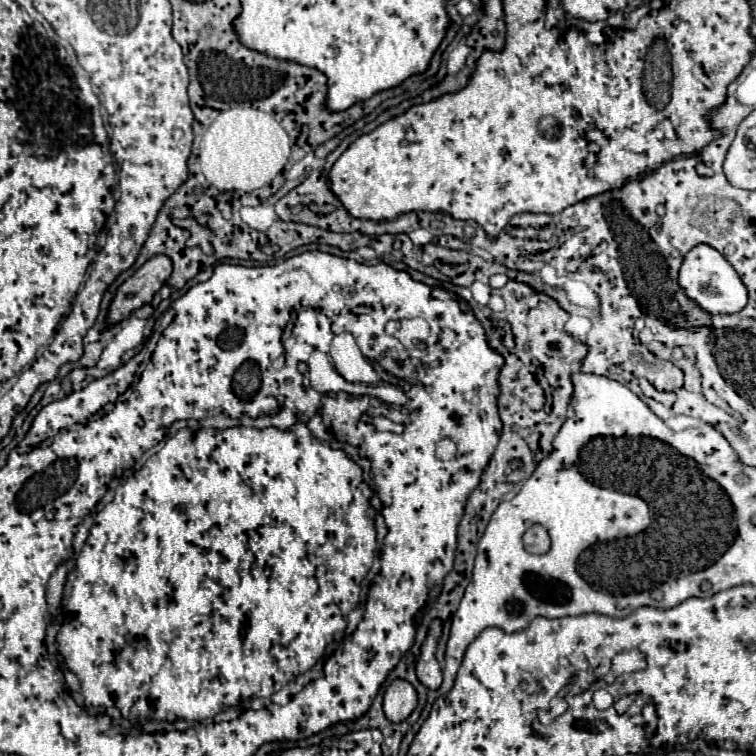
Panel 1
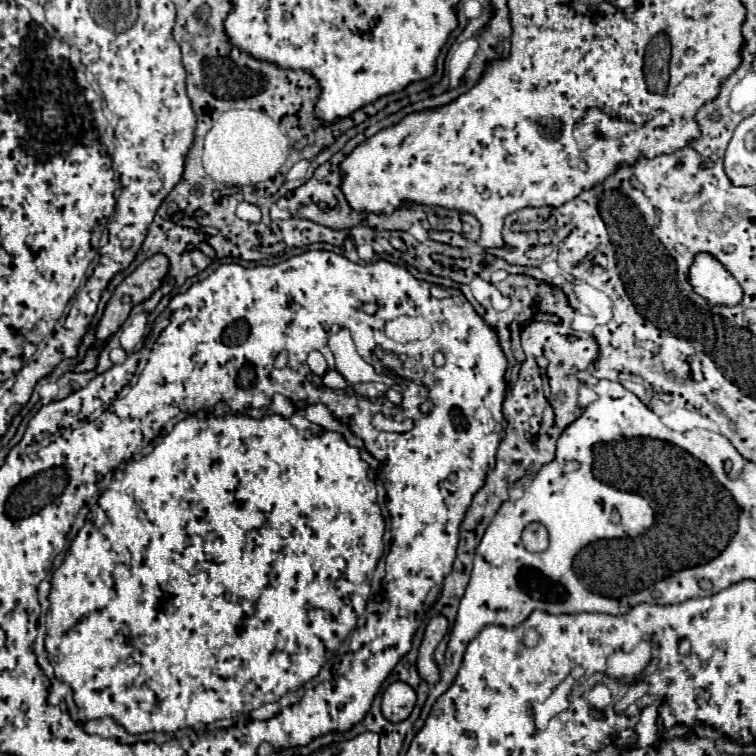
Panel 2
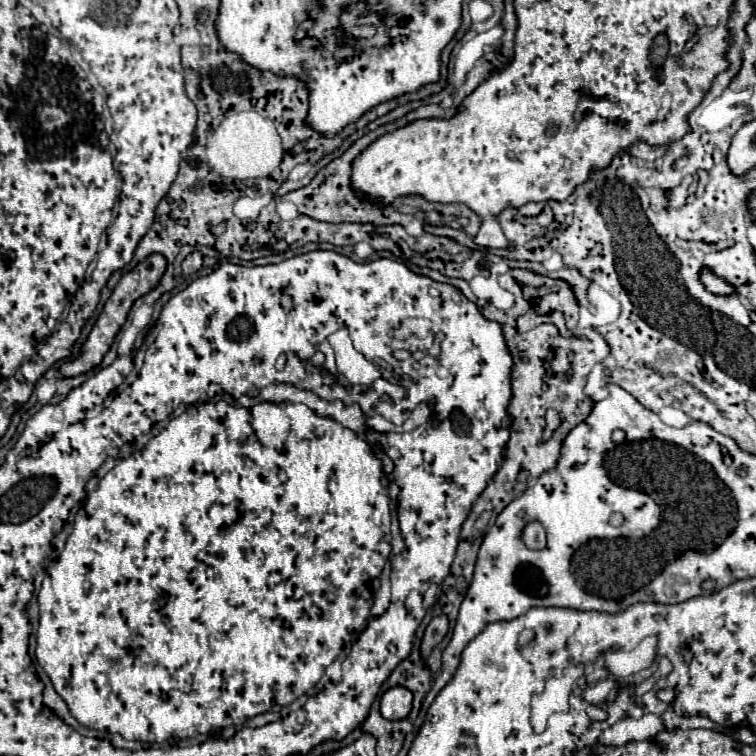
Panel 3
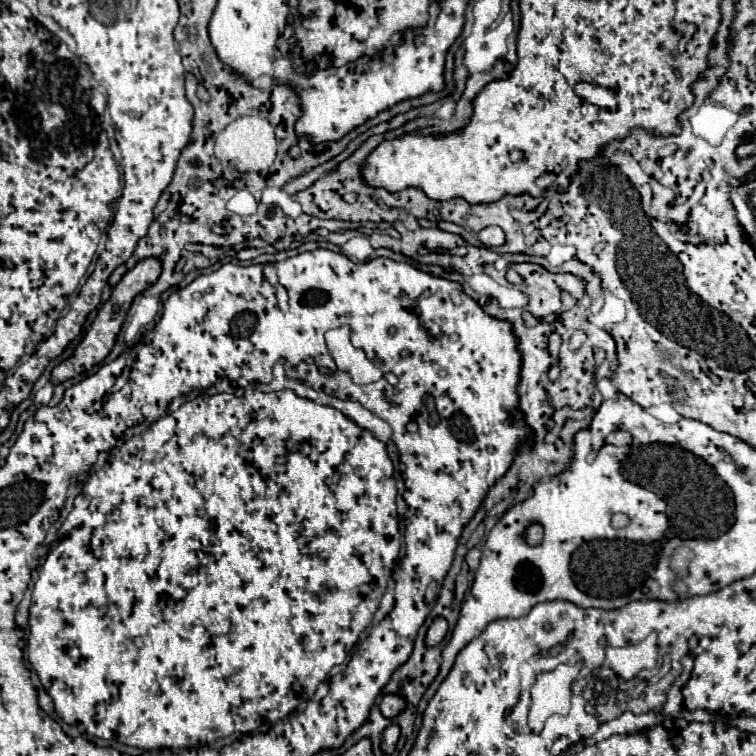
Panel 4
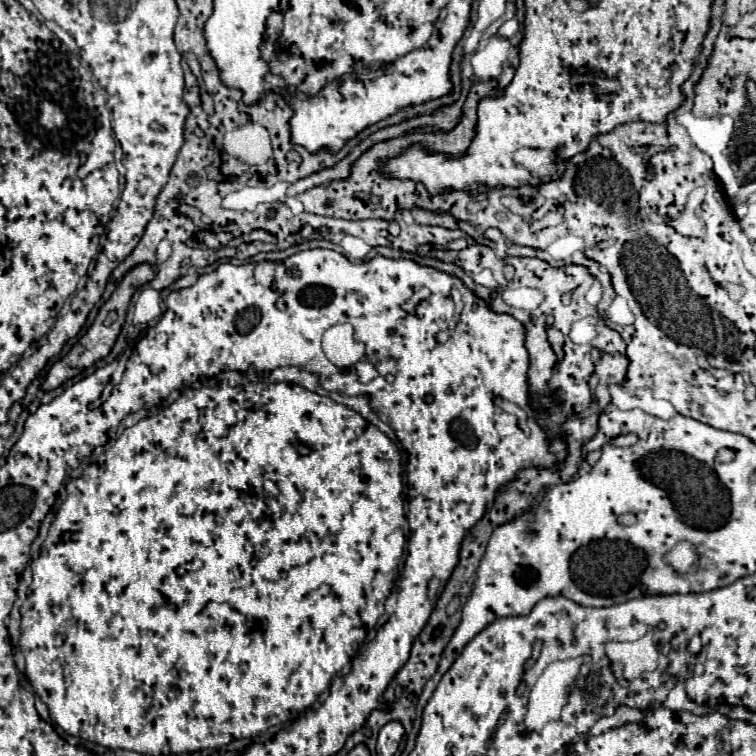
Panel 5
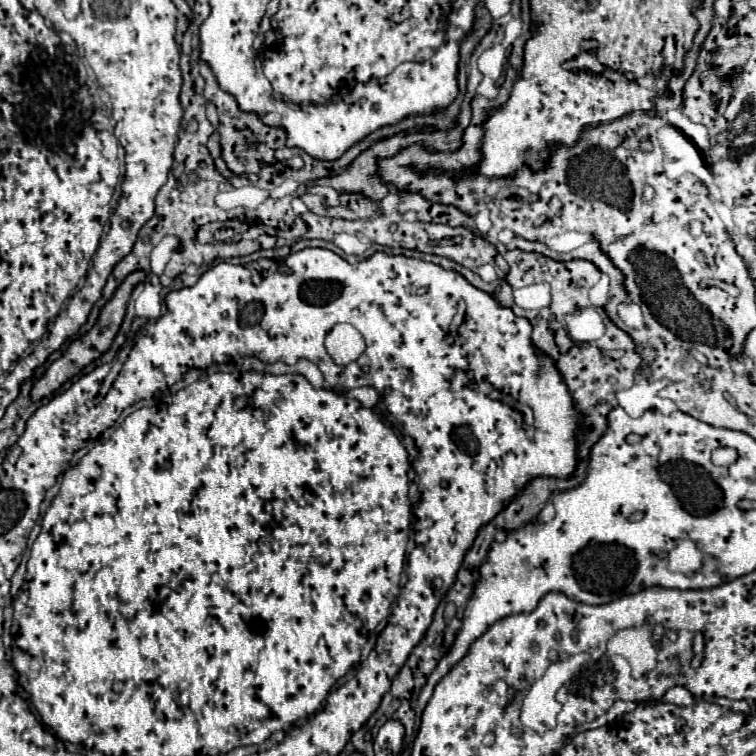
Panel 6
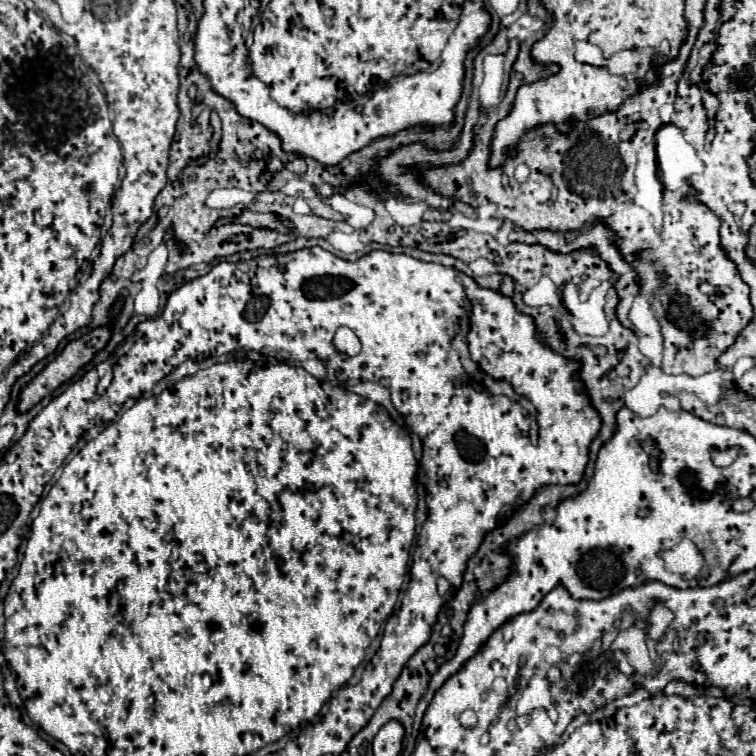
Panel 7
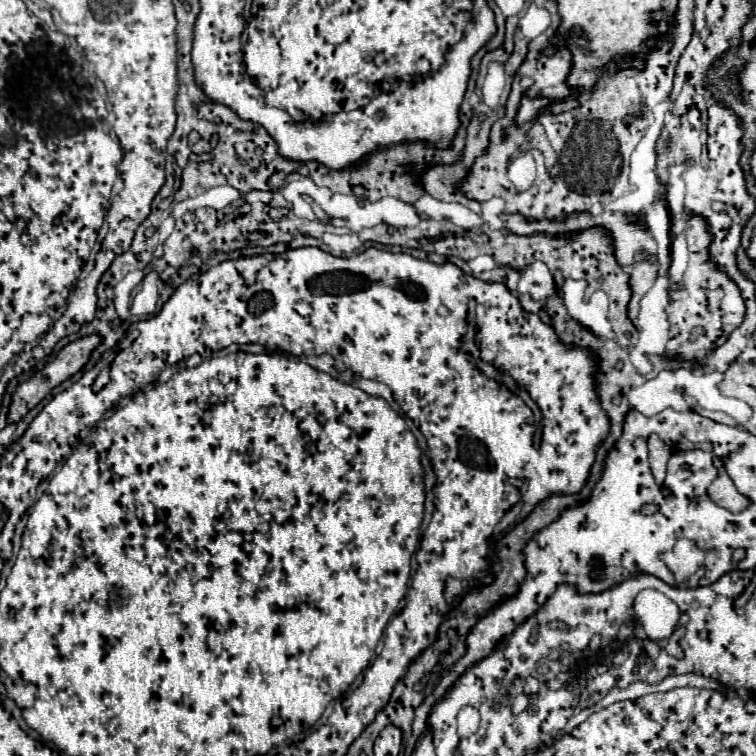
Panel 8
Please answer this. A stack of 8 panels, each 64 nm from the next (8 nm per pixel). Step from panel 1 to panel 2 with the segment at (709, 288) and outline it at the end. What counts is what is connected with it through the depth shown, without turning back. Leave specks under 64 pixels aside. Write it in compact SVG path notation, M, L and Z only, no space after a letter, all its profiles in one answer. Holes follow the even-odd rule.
M698 252L688 270L688 284L698 296L702 296L710 306L738 306L744 298L738 280L722 266L722 262L708 254Z

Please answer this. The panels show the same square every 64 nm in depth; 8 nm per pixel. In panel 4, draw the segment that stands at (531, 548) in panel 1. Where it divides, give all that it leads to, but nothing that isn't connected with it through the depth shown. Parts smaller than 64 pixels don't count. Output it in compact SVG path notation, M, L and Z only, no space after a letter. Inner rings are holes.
M530 524L528 530L526 530L526 542L530 546L536 546L542 542L542 536L544 536L544 528L540 524Z

